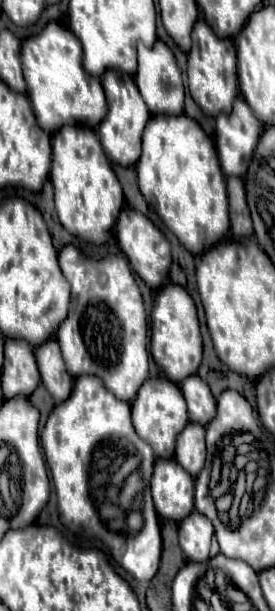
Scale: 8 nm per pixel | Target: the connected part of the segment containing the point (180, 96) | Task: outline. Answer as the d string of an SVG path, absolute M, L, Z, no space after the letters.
M157 40L153 48L145 48L143 44L139 44L137 52L139 52L139 70L135 74L135 82L137 82L137 88L143 96L149 112L155 116L157 114L167 114L167 116L183 114L183 100L185 100L183 80L181 80L181 72L177 68L177 62L175 62L169 46L161 40Z

